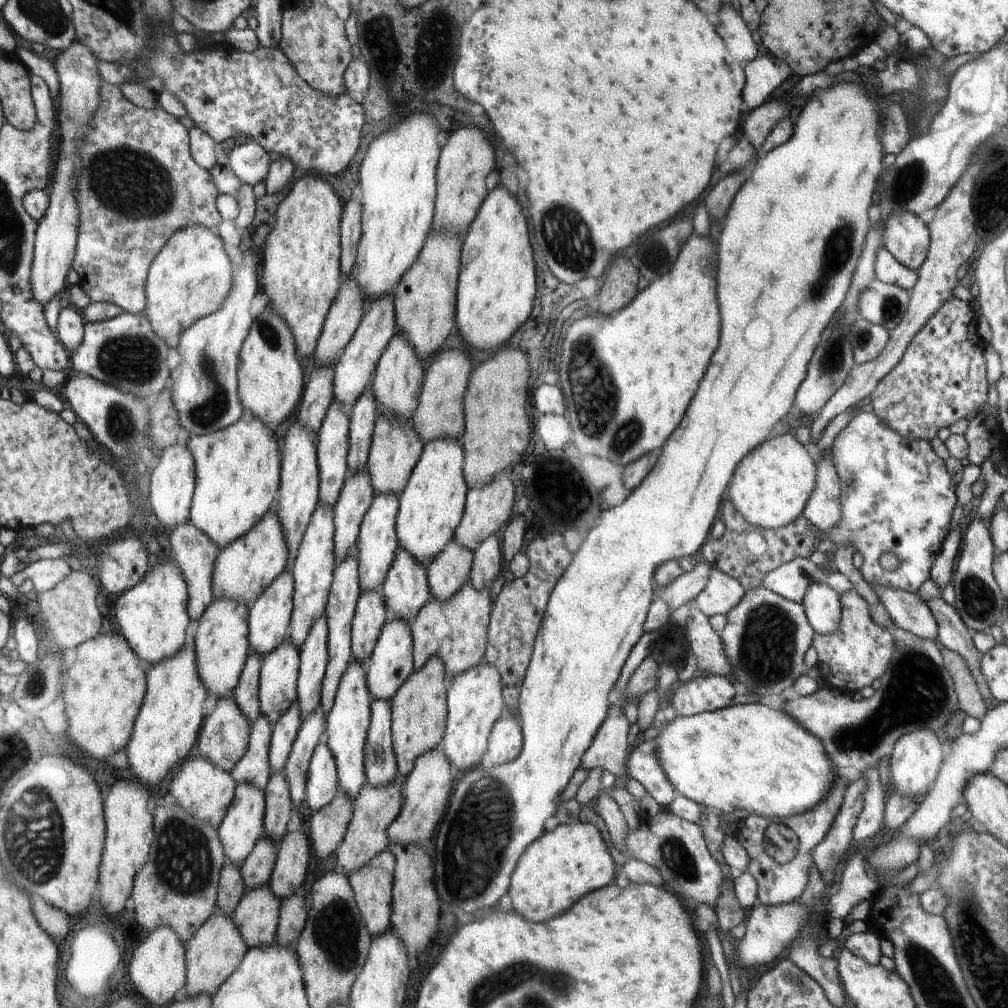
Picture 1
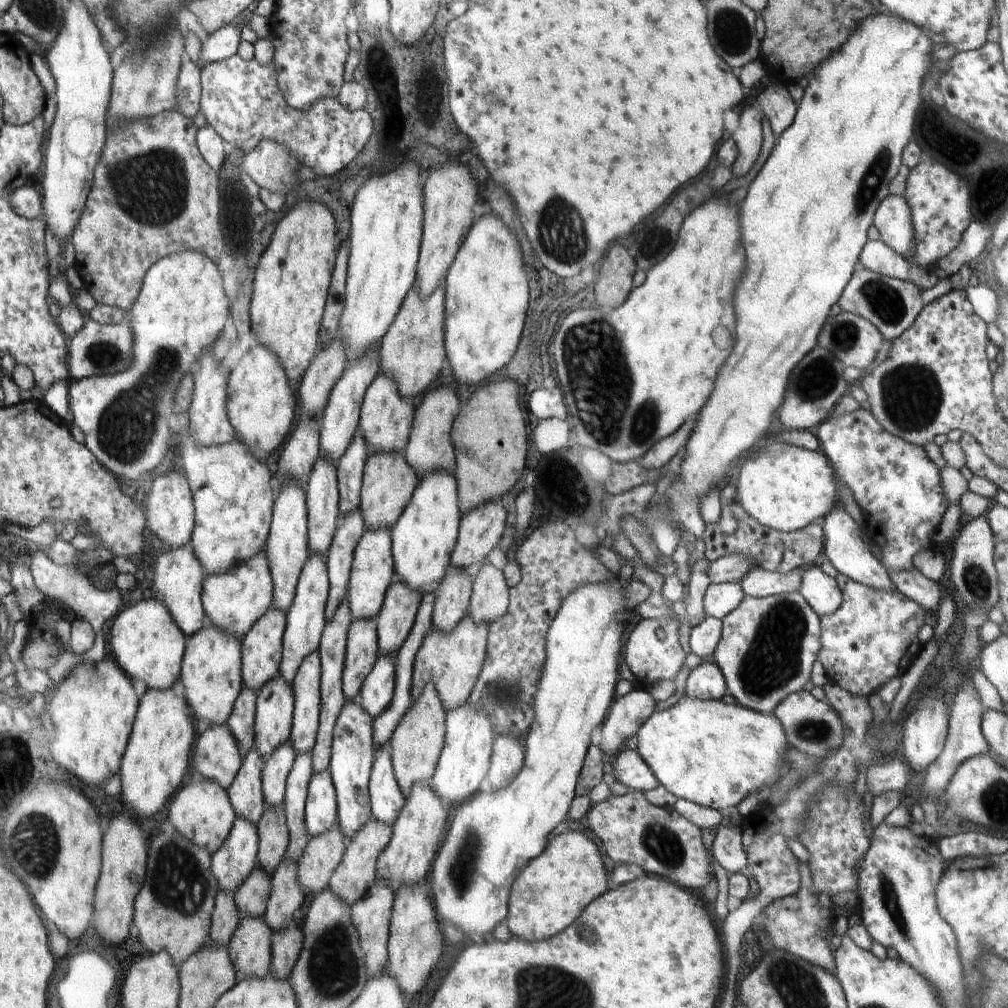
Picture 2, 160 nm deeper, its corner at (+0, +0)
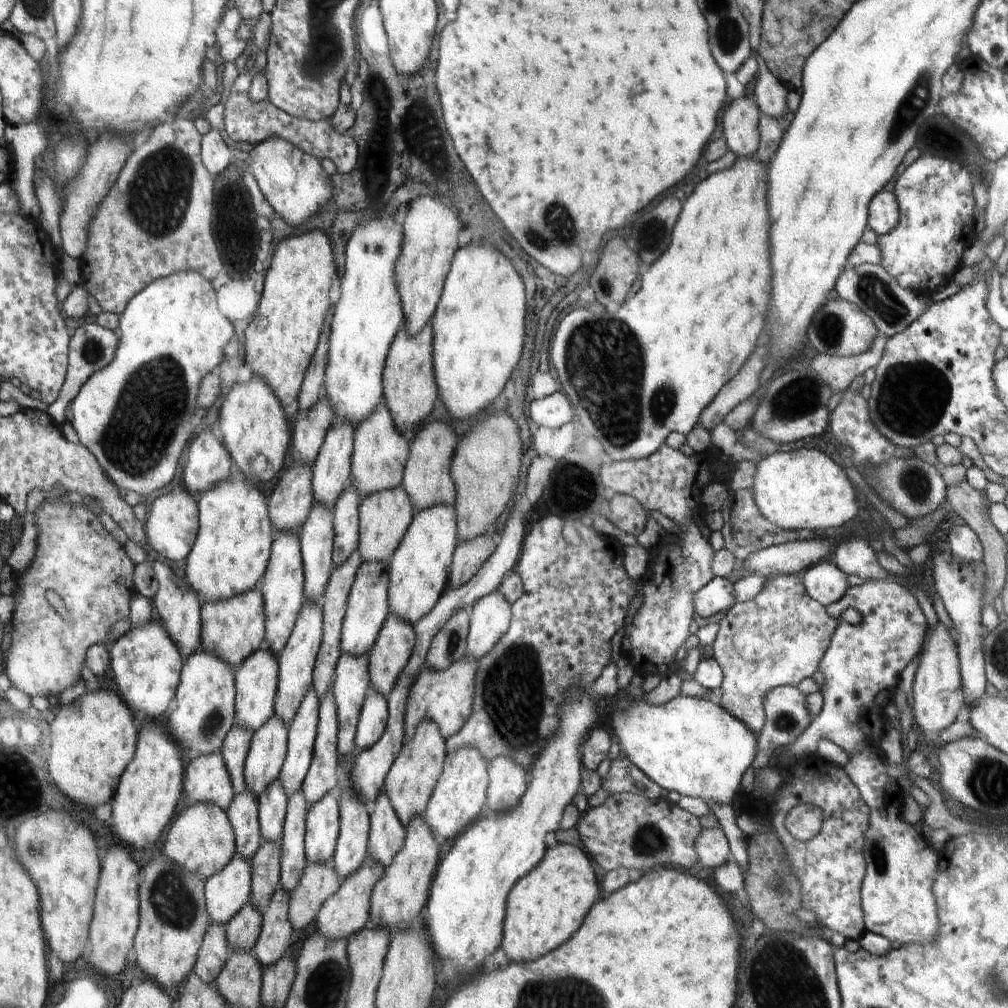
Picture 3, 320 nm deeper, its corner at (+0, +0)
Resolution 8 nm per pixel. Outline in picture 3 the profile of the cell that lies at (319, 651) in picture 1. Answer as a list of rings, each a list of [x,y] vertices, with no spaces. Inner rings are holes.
[[[313,684],[304,702],[301,703],[297,716],[293,719],[288,733],[286,764],[283,765],[279,781],[284,787],[287,800],[301,790],[313,757],[313,748],[317,733],[319,702]]]

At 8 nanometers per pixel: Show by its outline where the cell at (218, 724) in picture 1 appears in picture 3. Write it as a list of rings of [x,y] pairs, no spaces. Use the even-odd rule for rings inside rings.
[[[222,753],[198,757],[195,761],[190,761],[186,769],[186,804],[216,803],[216,806],[227,811],[236,794]]]

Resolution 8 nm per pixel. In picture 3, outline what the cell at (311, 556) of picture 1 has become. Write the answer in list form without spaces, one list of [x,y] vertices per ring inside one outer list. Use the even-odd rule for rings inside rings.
[[[304,602],[303,610],[295,622],[295,630],[278,658],[279,684],[275,714],[287,727],[297,716],[297,711],[313,684],[313,670],[323,640],[323,610],[321,606],[322,604],[319,603],[312,607]]]

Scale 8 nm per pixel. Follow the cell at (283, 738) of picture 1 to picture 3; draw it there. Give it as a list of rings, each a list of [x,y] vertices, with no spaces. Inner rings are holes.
[[[274,781],[257,798],[258,818],[264,841],[280,841],[287,811],[287,796],[281,782]]]

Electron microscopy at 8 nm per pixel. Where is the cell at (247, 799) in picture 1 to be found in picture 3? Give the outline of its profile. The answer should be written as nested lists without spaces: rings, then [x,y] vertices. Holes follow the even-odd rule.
[[[235,853],[232,862],[206,882],[206,905],[210,922],[226,925],[250,898],[250,861]]]

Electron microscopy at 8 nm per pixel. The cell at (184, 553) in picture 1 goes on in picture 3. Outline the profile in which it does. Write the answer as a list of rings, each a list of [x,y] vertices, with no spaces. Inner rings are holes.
[[[156,562],[153,565],[153,571],[157,578],[159,587],[156,596],[152,599],[154,608],[158,616],[162,618],[162,626],[167,631],[168,636],[175,642],[179,653],[187,659],[194,653],[198,653],[202,648],[202,606],[199,596],[187,587],[184,579],[179,579],[170,566]]]

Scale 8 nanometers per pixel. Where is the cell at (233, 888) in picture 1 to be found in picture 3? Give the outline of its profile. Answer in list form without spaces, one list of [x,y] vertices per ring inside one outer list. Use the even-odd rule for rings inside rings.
[[[211,923],[199,950],[195,972],[203,983],[212,985],[233,950],[225,935],[225,926]]]

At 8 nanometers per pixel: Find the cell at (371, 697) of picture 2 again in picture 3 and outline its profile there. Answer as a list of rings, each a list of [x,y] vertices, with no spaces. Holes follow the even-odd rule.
[[[370,690],[363,702],[358,732],[355,734],[356,751],[373,747],[380,740],[385,731],[388,713],[387,698]]]

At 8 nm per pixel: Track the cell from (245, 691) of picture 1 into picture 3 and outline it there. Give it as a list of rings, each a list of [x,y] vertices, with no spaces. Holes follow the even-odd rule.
[[[234,724],[223,742],[222,757],[227,765],[234,793],[239,795],[245,789],[244,769],[253,732]]]

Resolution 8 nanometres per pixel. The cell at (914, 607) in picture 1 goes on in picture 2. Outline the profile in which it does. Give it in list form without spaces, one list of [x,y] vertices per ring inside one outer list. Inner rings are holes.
[[[836,506],[822,521],[824,521],[823,531],[825,534],[823,552],[839,573],[856,582],[861,582],[866,586],[877,588],[878,590],[885,591],[892,589],[896,591],[888,570],[886,570],[885,566],[870,551],[873,540],[868,536],[866,528],[863,531],[857,525],[857,522],[846,511],[840,509],[839,506]]]

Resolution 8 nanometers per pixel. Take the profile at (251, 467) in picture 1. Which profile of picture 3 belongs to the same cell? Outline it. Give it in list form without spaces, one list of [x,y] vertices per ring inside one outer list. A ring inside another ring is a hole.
[[[233,470],[232,476],[225,483],[219,483],[214,489],[201,495],[196,494],[200,509],[200,526],[191,554],[186,558],[184,580],[187,587],[193,590],[204,603],[220,603],[234,597],[241,597],[256,588],[258,580],[265,576],[270,556],[270,542],[272,542],[272,523],[266,508],[266,500],[258,489],[248,482],[245,475]]]

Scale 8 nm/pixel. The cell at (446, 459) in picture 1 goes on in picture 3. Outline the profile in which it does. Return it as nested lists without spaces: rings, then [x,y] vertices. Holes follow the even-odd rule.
[[[436,505],[431,509],[416,510],[404,540],[388,562],[390,613],[399,615],[400,619],[415,626],[417,621],[435,608],[439,598],[448,589],[453,552],[458,543],[457,532],[455,507]]]

